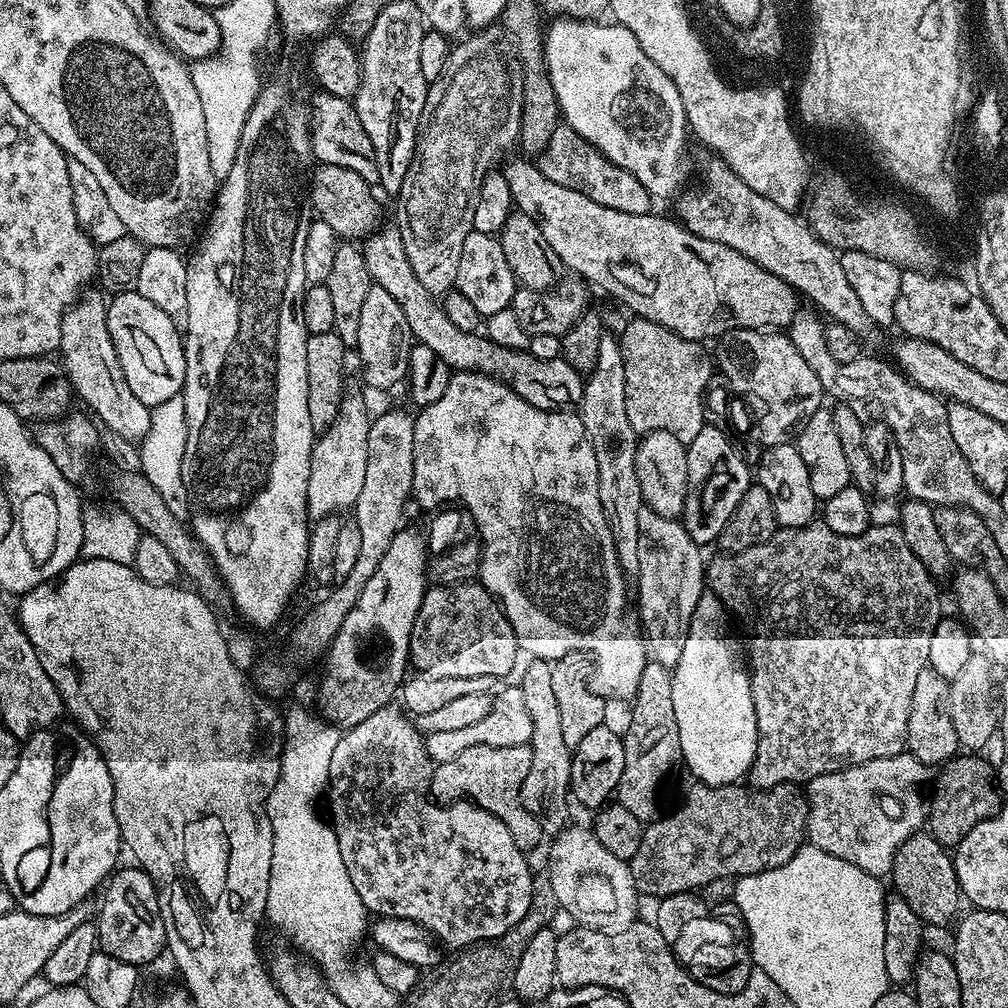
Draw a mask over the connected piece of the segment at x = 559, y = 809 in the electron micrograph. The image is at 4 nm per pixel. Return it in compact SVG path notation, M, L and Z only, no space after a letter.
M544 658L533 659L531 663L525 670L524 677L518 680L522 698L526 698L526 710L530 710L532 723L530 774L526 774L526 782L522 782L522 802L526 810L533 812L537 818L543 818L545 829L559 829L565 823L564 799L569 799L570 796L572 749L568 748L562 739L562 717L558 711L558 698L554 698L552 664Z

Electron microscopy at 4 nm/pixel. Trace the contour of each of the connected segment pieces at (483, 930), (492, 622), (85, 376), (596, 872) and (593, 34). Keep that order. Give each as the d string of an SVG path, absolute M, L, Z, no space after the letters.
M395 703L380 708L370 718L362 723L347 729L341 735L338 746L334 746L334 755L330 757L330 774L326 789L326 808L332 811L330 823L334 834L338 838L338 850L342 850L342 862L346 862L346 874L350 874L350 882L354 882L354 890L358 890L358 898L368 907L373 917L392 917L394 919L408 919L420 925L424 932L431 934L435 939L440 939L452 950L467 950L479 946L489 940L496 940L506 934L530 910L534 883L532 872L528 869L528 860L525 849L519 848L502 818L498 818L490 810L482 810L471 802L456 802L451 806L441 806L430 795L432 791L432 769L434 761L428 753L425 737L416 729L415 723L406 715L403 707Z
M461 582L458 584L450 584L447 586L432 586L424 593L424 601L418 610L418 618L414 618L414 626L410 634L410 642L408 643L408 658L411 667L415 669L421 676L433 676L434 678L478 678L479 676L495 676L503 678L508 671L516 664L516 656L518 657L518 645L516 635L510 626L510 622L505 618L504 611L500 609L500 605L485 590L484 585L479 582Z
M100 290L92 291L85 291L64 313L58 356L73 393L85 404L83 407L114 435L121 436L124 440L139 442L144 439L150 428L152 408L134 398L134 390L126 386L126 378L120 369L108 330L108 304L105 293Z
M565 827L559 833L561 836L553 842L552 857L548 860L546 884L551 888L557 905L563 911L565 908L576 919L573 921L577 925L593 928L599 932L621 932L637 923L636 899L638 899L638 893L629 861L614 858L614 854L610 854L610 850L606 850L606 846L602 846L602 842L598 842L595 831L588 829L587 832L584 828L567 828Z
M580 20L580 28L572 32L572 68L546 69L563 123L593 144L610 162L634 174L653 198L675 197L684 184L684 151L690 141L682 94L678 94L678 86L662 74L662 69L646 58L642 46L638 46L638 38L634 38L628 28L615 22L596 23L600 22Z

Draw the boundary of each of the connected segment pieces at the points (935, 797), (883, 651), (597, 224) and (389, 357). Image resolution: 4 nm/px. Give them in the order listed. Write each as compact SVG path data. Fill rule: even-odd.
M960 754L948 761L940 777L935 777L934 787L930 792L930 803L926 808L926 824L932 837L945 846L960 843L970 830L983 820L989 820L1002 807L997 777L994 768L983 760L980 754ZM936 784L936 789L935 788Z
M813 522L802 526L801 528L780 528L766 542L762 542L758 546L754 546L745 552L737 552L735 554L716 554L713 560L709 559L706 564L706 580L710 585L711 591L715 592L716 597L726 605L727 611L733 617L736 616L745 624L746 627L752 628L748 632L748 648L746 644L746 664L750 669L752 681L750 682L750 690L754 698L754 714L758 722L758 750L756 758L752 763L746 777L747 783L753 789L763 790L766 788L775 788L777 784L790 784L793 786L807 785L809 780L818 778L827 772L840 772L843 768L850 768L854 764L865 764L871 760L878 758L890 758L898 755L899 752L905 751L908 743L908 723L910 722L910 706L914 702L914 686L918 683L918 674L922 674L922 670L928 667L928 655L930 654L930 638L934 634L934 630L938 626L938 622L942 619L940 612L940 592L936 589L937 581L926 570L926 566L922 566L922 562L914 554L914 550L910 550L910 546L906 546L906 538L902 534L902 530L895 524L880 524L868 528L862 534L857 536L843 536L842 534L834 534L834 530L830 530L830 526L826 526L823 522Z
M519 159L510 161L508 165L505 163L502 168L510 186L513 205L536 222L542 230L542 238L550 242L550 250L554 250L567 271L568 268L572 271L569 273L586 281L593 289L601 288L606 295L621 300L639 319L666 326L666 330L687 340L701 342L719 338L735 328L780 330L791 325L798 311L796 289L758 262L738 254L738 250L722 242L694 234L673 217L672 221L668 216L656 216L652 212L626 214L622 210L602 206L594 202L594 198L554 182L543 167L536 165L535 168L531 159Z
M372 285L370 294L362 305L362 315L358 322L358 342L355 351L360 351L360 364L364 367L364 380L372 388L392 388L408 375L408 359L414 347L414 337L402 306L382 290L382 286Z

